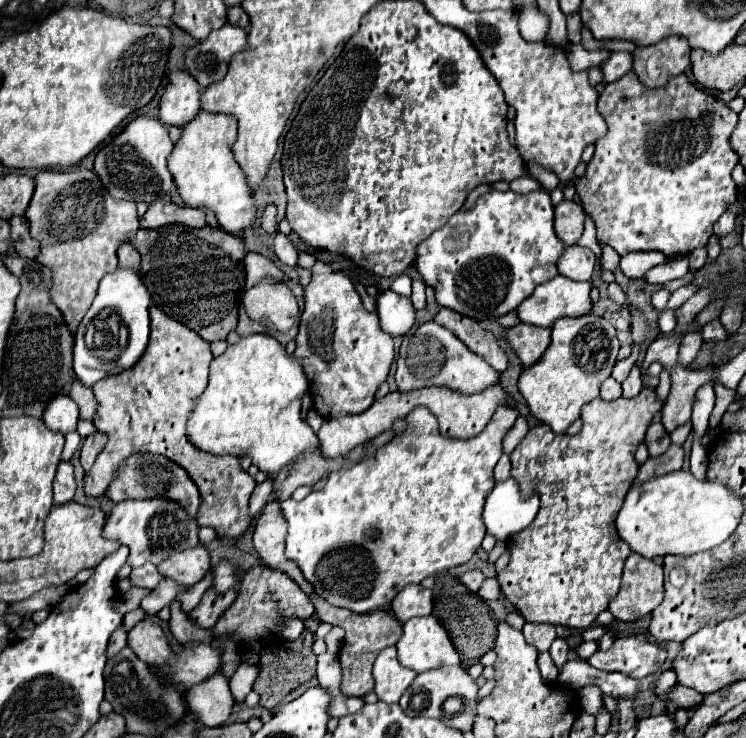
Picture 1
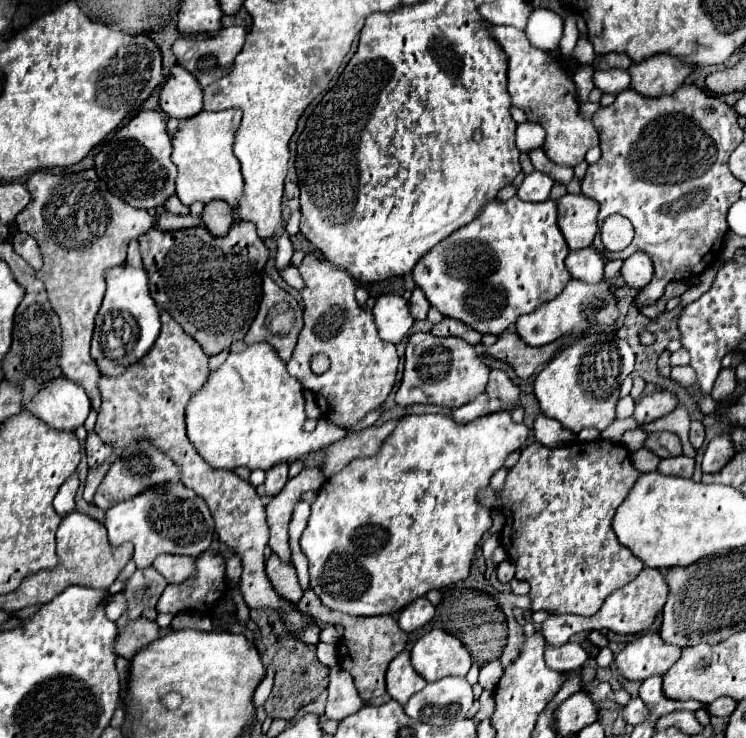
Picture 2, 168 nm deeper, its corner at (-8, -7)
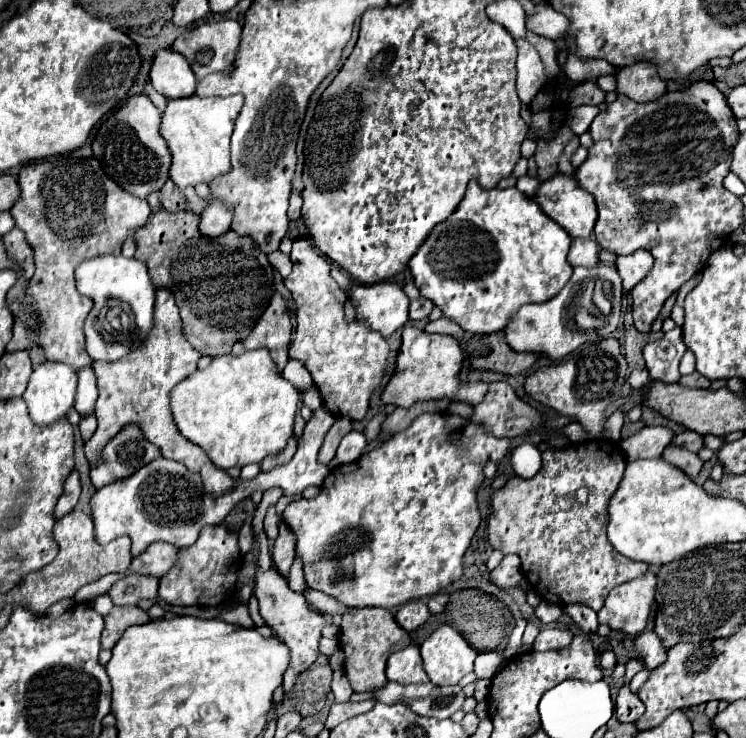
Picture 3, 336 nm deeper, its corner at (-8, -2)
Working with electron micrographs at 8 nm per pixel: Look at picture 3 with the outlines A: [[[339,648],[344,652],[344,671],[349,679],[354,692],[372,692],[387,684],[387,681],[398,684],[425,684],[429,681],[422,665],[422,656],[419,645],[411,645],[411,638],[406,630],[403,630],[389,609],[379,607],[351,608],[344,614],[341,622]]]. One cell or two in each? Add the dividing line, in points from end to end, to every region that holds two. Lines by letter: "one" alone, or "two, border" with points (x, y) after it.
A: two, border (410, 645), (407, 644), (400, 650), (395, 651), (387, 659), (385, 664), (387, 680)

